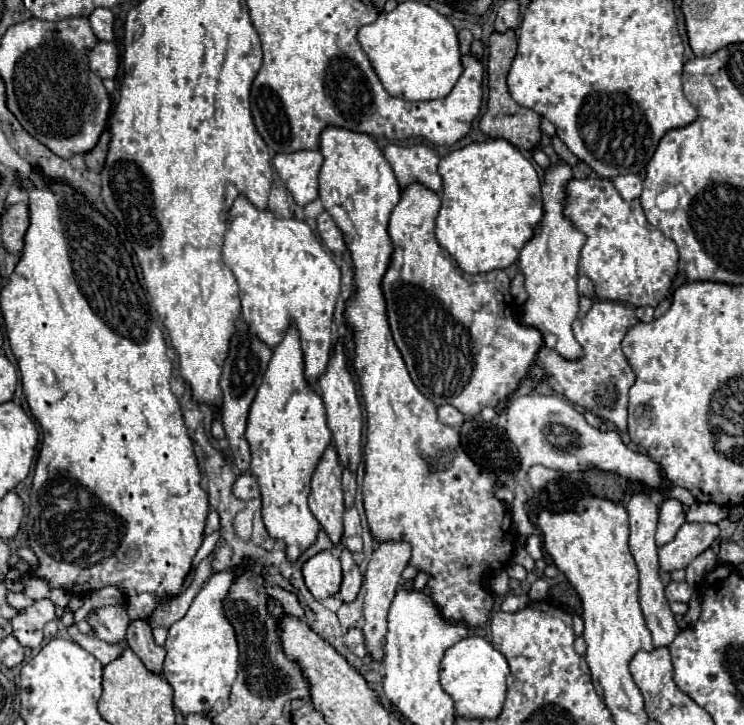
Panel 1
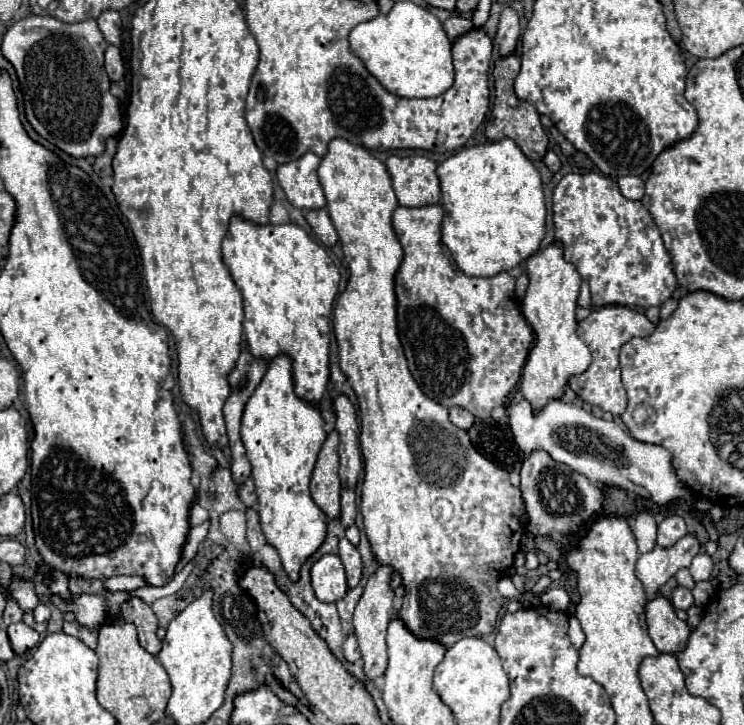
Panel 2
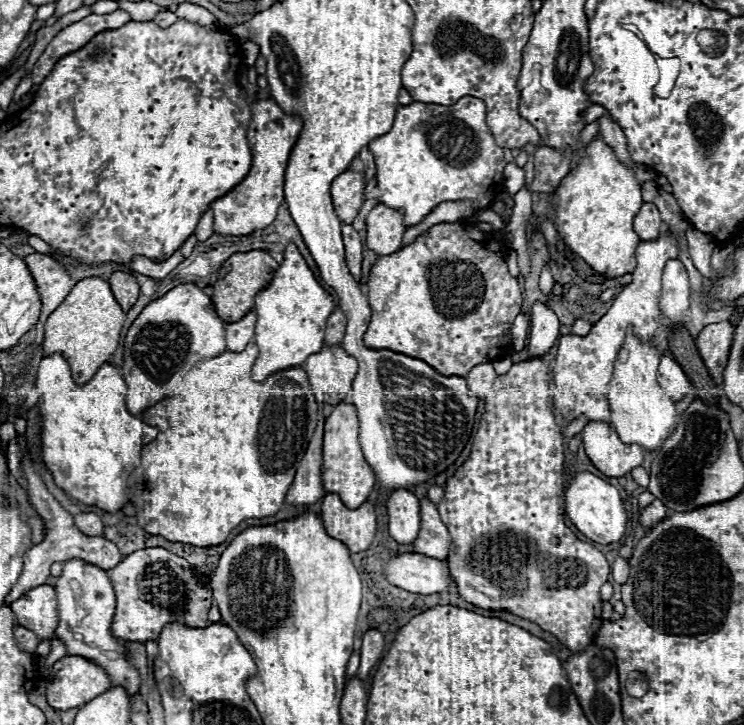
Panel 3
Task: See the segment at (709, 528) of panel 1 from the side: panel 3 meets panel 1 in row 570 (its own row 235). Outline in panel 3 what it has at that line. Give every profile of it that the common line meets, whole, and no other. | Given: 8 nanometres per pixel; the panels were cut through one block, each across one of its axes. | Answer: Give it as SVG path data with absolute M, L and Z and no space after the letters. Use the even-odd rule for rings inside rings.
M668 232L654 242L640 242L636 248L638 266L632 272L634 280L622 288L622 292L614 298L610 310L594 322L592 330L586 336L562 334L558 338L558 352L552 366L552 404L558 414L562 414L564 422L572 422L576 418L586 418L588 422L606 422L610 424L610 404L606 400L606 386L612 380L616 354L626 338L628 328L632 328L634 336L640 336L642 342L650 342L660 320L658 296L660 296L660 278L662 268L668 260L678 258L678 242Z

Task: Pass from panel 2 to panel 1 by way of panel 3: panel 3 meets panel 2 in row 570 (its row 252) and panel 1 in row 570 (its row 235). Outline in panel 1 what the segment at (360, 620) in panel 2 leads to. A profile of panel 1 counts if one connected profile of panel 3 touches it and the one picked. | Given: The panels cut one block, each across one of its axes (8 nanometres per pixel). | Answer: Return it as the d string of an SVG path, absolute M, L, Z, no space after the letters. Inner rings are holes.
M386 540L380 542L378 548L372 552L372 558L368 562L368 570L364 576L364 586L366 586L366 598L364 598L364 636L366 636L366 648L374 660L382 660L382 640L386 636L386 616L392 604L392 598L402 582L402 570L408 566L412 558L412 546L408 542L398 542L398 540Z

